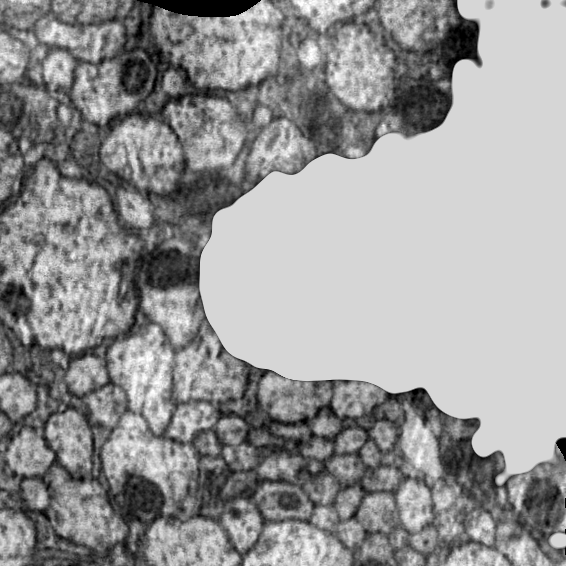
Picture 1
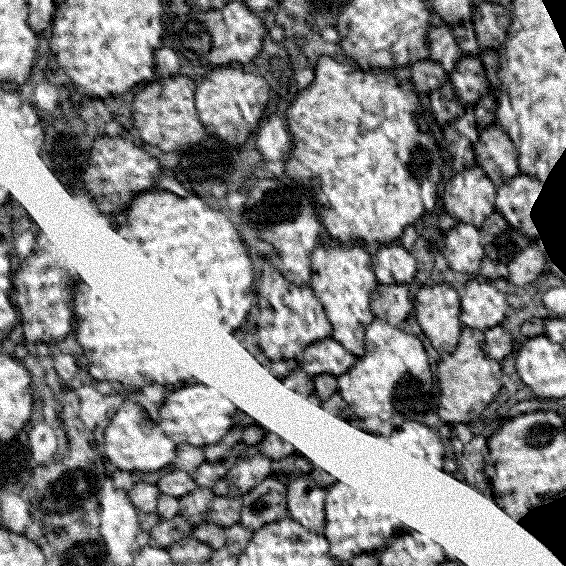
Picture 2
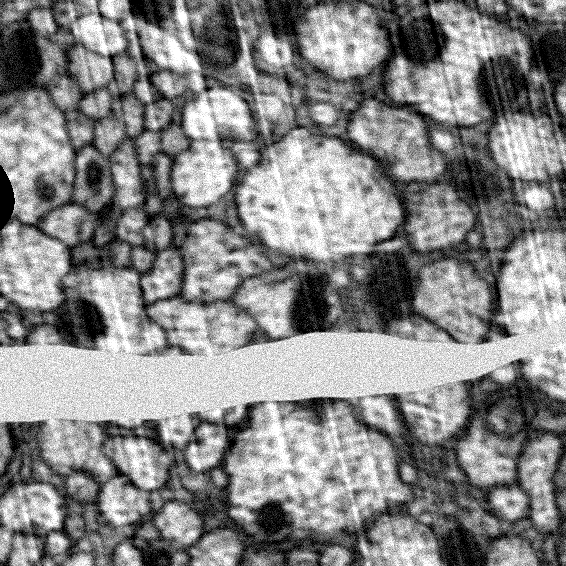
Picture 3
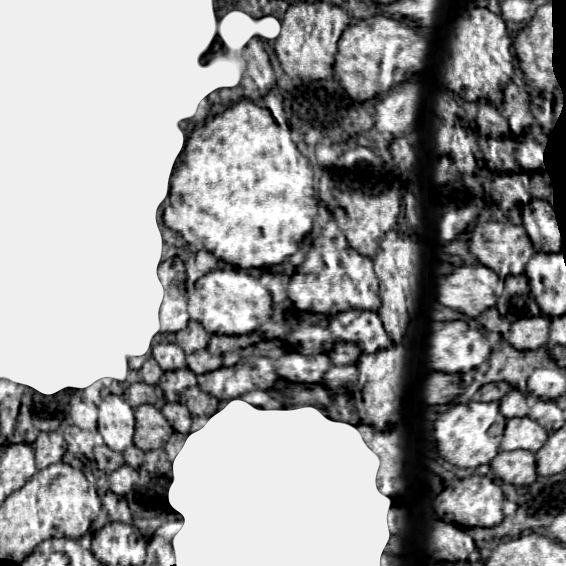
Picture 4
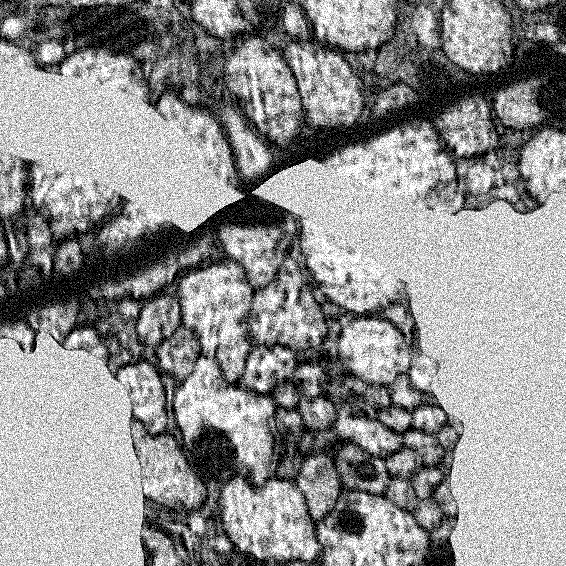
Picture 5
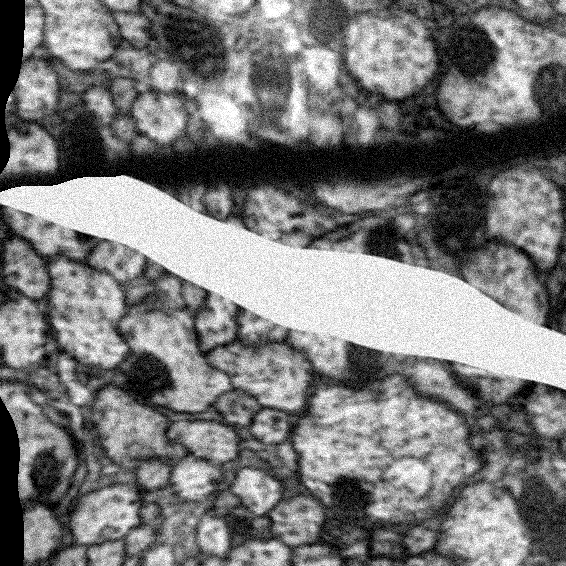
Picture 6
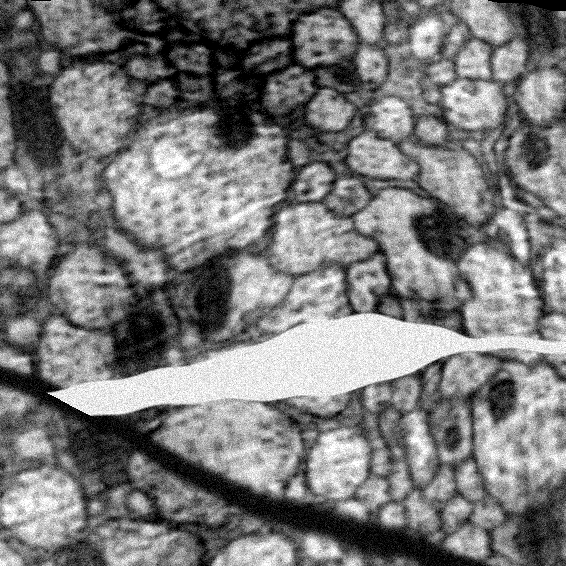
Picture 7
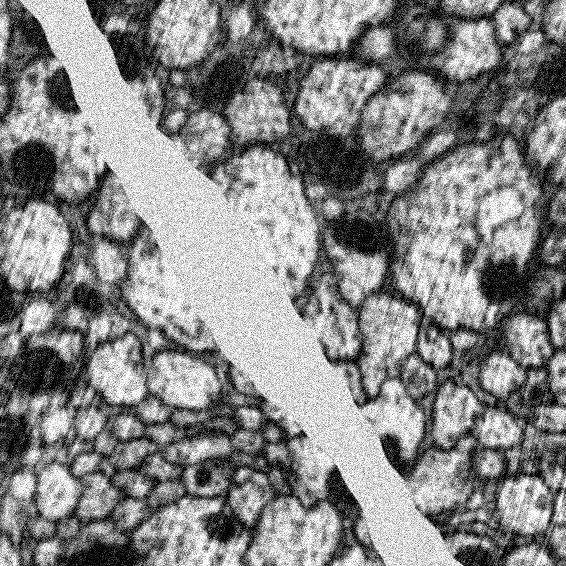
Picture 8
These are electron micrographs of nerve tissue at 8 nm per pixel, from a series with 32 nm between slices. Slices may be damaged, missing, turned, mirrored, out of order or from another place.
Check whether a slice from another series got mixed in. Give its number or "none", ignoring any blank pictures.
none

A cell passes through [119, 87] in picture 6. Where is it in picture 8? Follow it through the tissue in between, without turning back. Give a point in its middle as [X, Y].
[41, 530]

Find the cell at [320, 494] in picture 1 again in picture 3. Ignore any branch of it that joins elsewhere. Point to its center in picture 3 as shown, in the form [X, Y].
[107, 134]

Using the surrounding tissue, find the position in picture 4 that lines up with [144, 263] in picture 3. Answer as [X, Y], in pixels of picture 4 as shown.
[351, 350]

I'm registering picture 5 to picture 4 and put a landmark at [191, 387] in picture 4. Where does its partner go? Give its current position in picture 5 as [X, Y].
[408, 448]

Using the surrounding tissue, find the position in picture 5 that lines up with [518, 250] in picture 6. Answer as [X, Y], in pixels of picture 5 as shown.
[297, 88]

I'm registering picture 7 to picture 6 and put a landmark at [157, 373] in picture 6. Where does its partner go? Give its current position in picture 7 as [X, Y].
[428, 233]

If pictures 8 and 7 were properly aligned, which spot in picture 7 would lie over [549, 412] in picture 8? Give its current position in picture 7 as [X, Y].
[365, 67]

